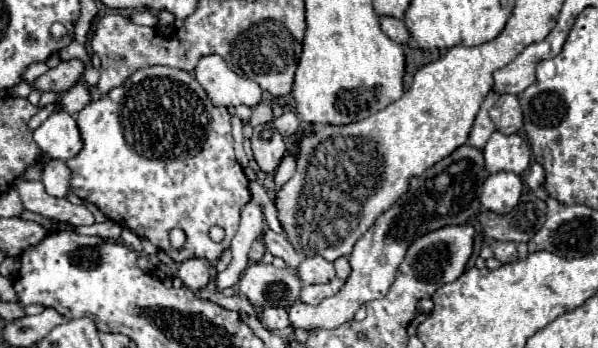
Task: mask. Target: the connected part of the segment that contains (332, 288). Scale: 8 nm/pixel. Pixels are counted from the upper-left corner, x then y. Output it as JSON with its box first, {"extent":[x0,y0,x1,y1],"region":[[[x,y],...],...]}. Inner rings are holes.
{"extent":[300,279,344,305],"region":[[[332,279],[328,283],[324,283],[324,285],[306,285],[306,287],[302,287],[300,301],[302,303],[312,303],[312,305],[314,303],[320,303],[322,299],[336,295],[340,291],[342,283],[344,283],[342,279]]]}

